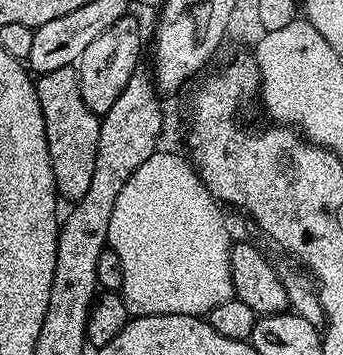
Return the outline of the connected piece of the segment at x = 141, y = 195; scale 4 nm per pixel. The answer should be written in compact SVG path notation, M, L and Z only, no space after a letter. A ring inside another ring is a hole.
M163 153L149 156L117 192L107 244L121 256L125 272L121 297L128 315L206 316L234 295L229 268L233 237L223 219L224 207L199 179L194 165L184 155L183 159L179 154Z

